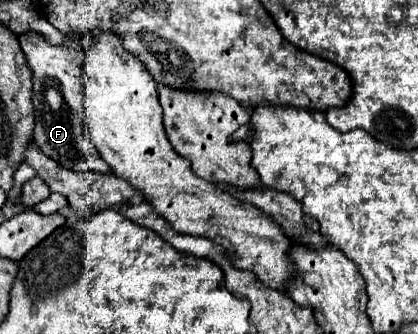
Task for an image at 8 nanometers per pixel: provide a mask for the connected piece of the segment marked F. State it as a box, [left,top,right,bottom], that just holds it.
[20,34,110,172]

